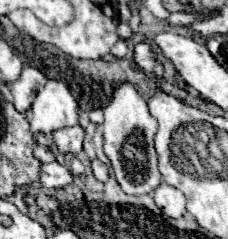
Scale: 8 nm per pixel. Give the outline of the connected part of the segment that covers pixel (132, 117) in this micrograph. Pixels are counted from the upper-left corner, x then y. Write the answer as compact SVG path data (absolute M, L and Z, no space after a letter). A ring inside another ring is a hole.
M124 82L124 84L120 84L120 86L116 88L112 102L104 108L104 124L102 124L102 126L104 126L104 154L108 156L108 160L110 160L112 168L114 168L114 176L116 176L118 184L122 186L122 190L124 190L126 194L134 194L134 196L154 192L154 190L160 186L160 182L162 182L162 176L160 176L158 166L156 166L154 144L152 144L154 134L156 134L156 128L158 128L158 122L150 116L148 106L146 106L146 100L136 92L136 88L134 88L132 84ZM132 134L138 134L138 136L142 138L144 152L146 152L148 176L146 176L146 180L144 180L142 184L136 184L134 180L130 180L130 176L128 176L128 172L124 170L124 164L122 164L122 154L120 154L120 150L122 150L122 146L128 142L128 138L130 138Z

